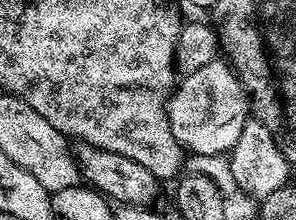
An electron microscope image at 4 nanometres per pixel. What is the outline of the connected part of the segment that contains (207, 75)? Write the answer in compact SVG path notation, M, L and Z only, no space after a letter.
M215 58L210 64L180 79L170 100L166 102L168 125L172 137L182 146L183 152L194 155L225 156L236 145L240 129L251 118L250 101L238 75L230 64Z

